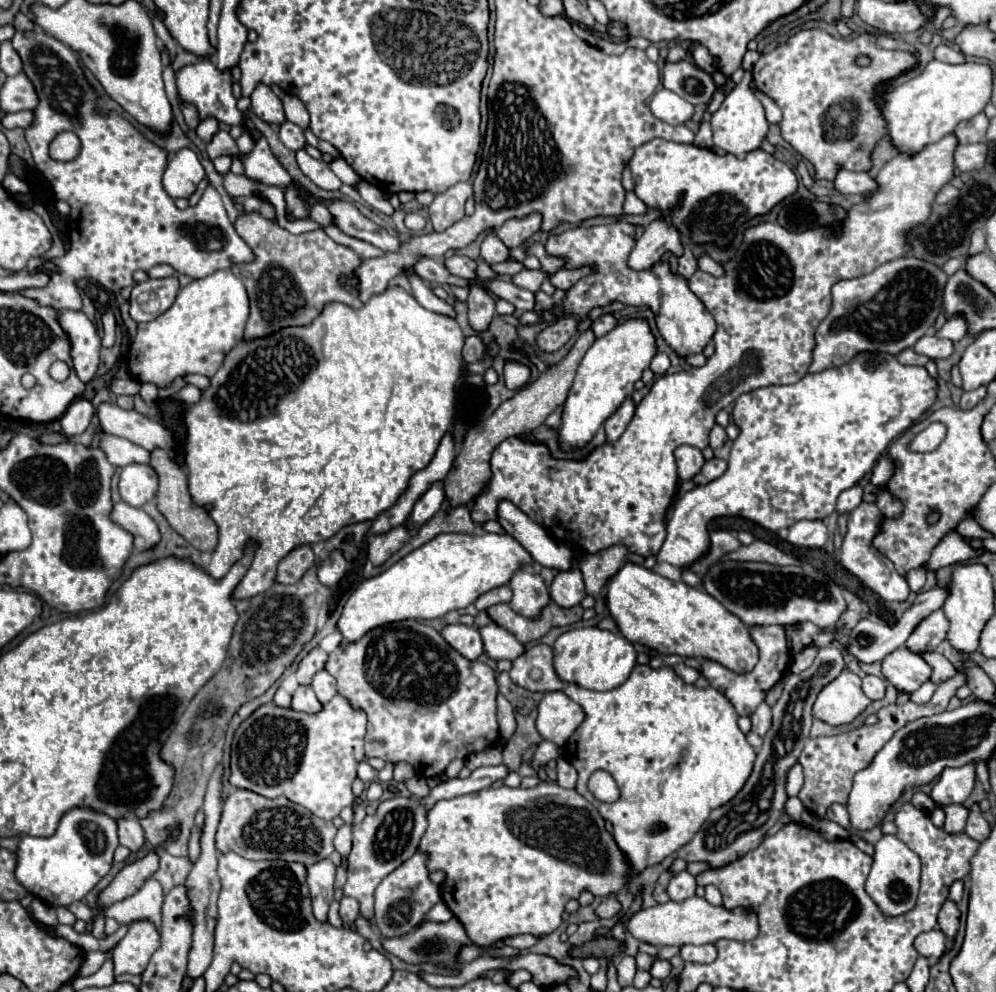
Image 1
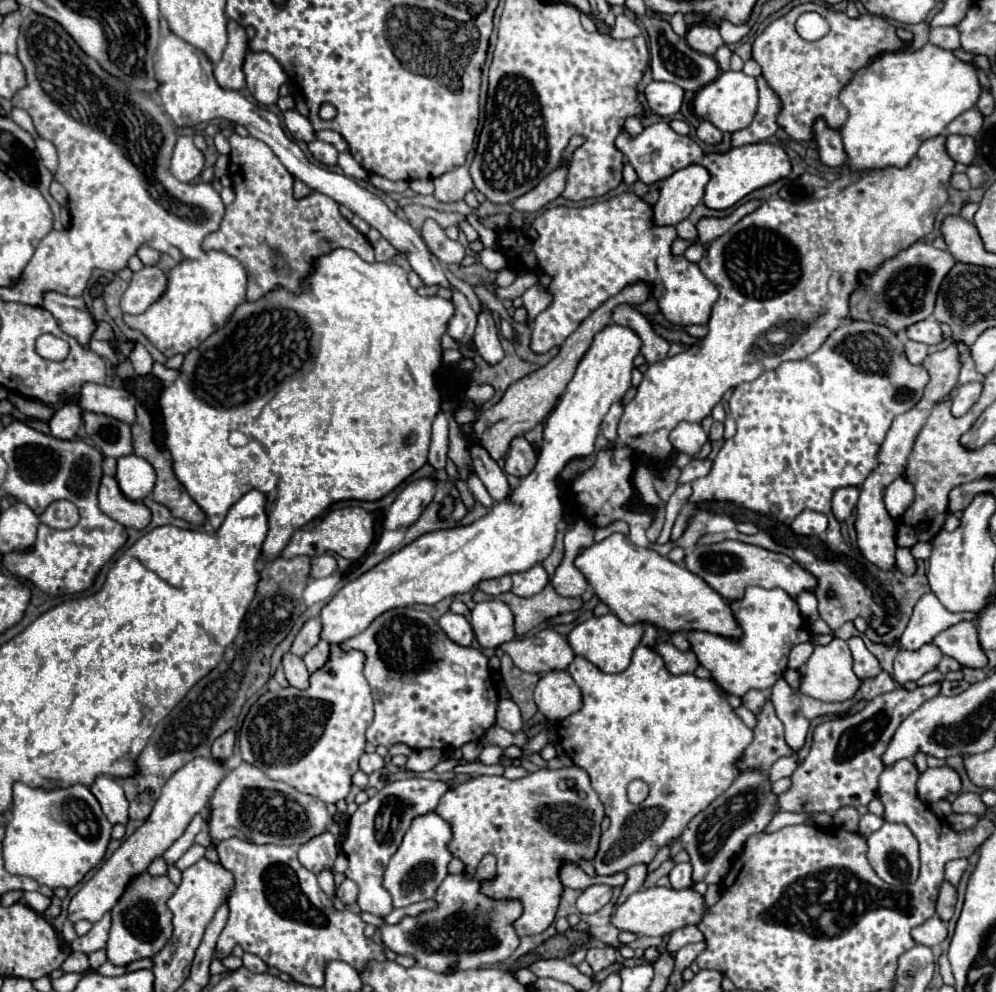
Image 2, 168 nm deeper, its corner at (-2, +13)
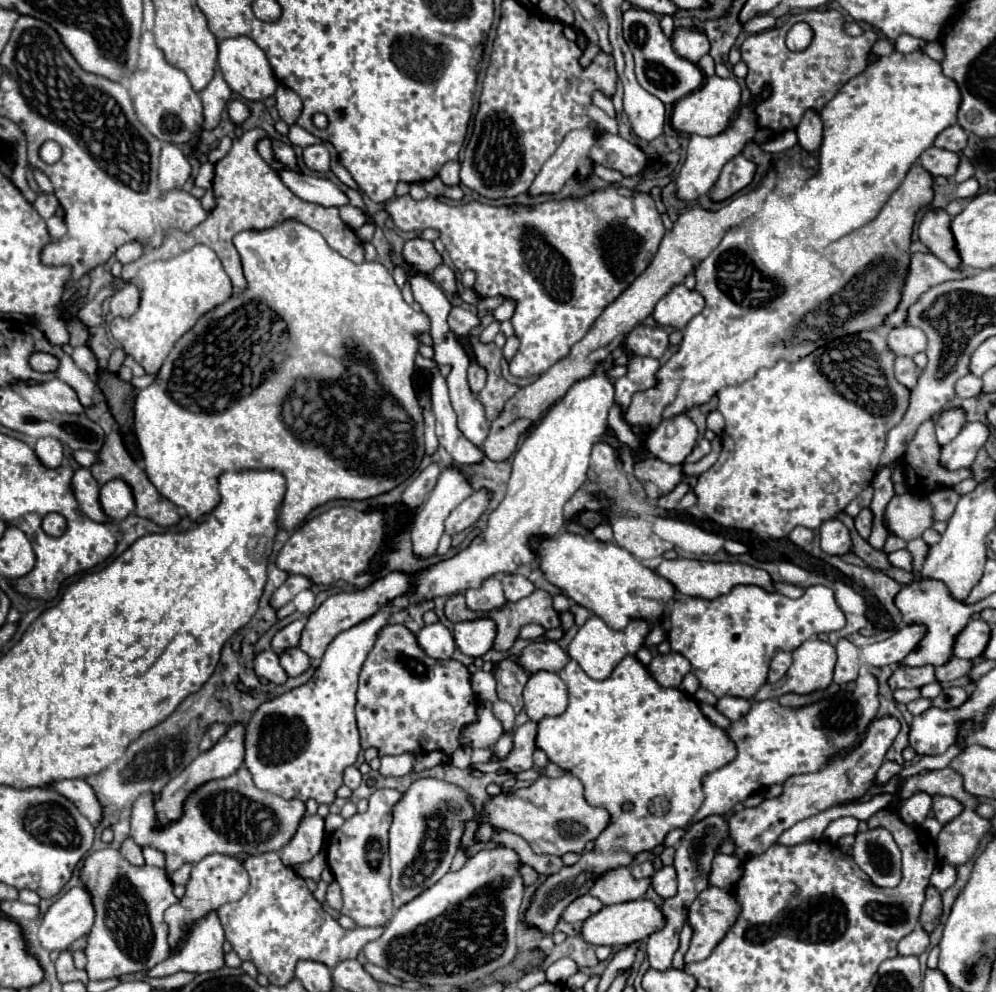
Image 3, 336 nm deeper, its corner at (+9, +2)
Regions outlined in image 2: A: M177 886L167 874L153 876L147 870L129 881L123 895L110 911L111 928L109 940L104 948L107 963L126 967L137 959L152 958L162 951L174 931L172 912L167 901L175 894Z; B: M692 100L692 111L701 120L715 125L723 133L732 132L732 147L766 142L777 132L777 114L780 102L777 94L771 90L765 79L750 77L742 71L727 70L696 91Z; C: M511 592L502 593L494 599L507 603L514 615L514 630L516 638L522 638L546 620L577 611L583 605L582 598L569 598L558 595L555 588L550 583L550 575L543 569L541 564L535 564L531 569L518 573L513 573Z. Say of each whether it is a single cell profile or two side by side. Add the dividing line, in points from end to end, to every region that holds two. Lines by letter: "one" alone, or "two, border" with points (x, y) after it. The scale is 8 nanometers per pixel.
A: one
B: two, border (756, 79), (758, 93), (756, 112), (749, 124), (732, 132)
C: two, border (549, 583), (539, 592), (530, 596), (520, 596), (511, 592)

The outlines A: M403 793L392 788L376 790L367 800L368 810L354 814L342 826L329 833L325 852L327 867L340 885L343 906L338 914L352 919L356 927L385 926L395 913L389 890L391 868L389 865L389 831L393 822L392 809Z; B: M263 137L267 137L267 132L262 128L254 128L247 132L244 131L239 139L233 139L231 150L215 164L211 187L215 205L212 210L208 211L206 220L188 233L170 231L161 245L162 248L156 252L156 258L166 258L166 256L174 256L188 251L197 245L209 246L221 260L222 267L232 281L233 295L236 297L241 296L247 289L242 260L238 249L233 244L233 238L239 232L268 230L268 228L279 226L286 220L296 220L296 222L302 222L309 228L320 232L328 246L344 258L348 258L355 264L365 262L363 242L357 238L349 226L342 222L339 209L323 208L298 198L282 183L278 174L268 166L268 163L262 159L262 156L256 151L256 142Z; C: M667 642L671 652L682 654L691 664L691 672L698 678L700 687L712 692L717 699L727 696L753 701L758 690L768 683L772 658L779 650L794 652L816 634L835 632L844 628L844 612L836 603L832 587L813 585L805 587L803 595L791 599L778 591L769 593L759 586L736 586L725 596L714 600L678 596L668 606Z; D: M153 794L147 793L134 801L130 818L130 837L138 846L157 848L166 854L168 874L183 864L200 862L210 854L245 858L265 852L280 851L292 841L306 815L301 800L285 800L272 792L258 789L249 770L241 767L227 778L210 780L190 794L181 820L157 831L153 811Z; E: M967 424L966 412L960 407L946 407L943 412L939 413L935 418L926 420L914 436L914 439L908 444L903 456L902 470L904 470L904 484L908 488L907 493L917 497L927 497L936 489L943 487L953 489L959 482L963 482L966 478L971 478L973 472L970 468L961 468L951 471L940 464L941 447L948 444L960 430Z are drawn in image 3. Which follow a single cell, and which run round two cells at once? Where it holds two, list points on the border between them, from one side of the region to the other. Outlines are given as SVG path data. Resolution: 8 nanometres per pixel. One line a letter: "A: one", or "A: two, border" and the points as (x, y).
A: one
B: one
C: one
D: one
E: two, border (934, 418), (934, 433), (937, 442), (941, 446)

